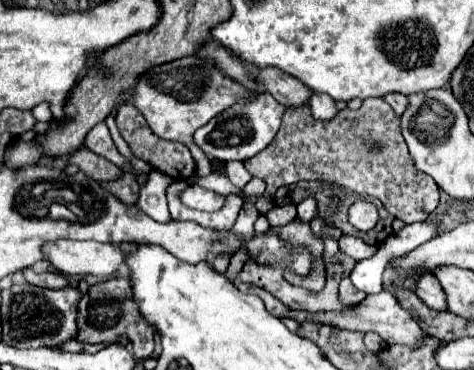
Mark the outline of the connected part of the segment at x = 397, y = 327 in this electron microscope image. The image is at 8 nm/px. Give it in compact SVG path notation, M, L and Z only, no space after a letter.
M382 290L380 294L376 296L366 296L354 310L342 310L342 312L304 312L304 310L292 310L288 306L284 306L280 302L280 312L274 314L276 318L294 318L296 322L304 322L304 320L310 320L310 322L318 322L318 324L326 324L326 326L332 326L332 328L340 328L340 330L358 330L358 332L376 332L380 334L388 344L404 344L404 346L410 346L410 348L418 348L424 340L426 340L426 332L420 328L420 324L412 318L410 312L406 312L398 300L394 298L394 294Z

